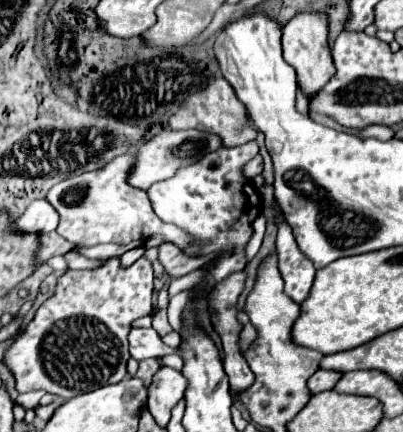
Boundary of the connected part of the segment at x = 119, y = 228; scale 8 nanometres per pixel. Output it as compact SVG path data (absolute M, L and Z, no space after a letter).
M120 155L102 169L82 173L78 177L70 177L54 185L48 191L46 199L60 215L60 225L56 229L58 235L70 241L74 247L92 247L100 243L128 245L132 241L160 233L178 249L186 251L186 247L190 247L190 235L186 235L182 229L174 225L162 223L152 211L146 191L134 189L126 183L132 163L134 155Z

